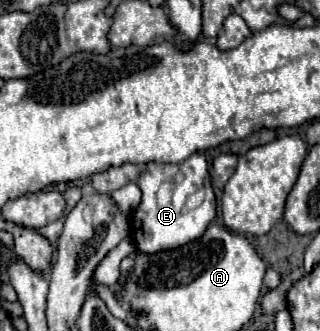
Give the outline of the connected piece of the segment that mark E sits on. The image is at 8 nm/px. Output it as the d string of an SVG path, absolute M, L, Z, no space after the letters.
M198 154L190 156L180 164L156 164L156 162L146 164L146 168L138 178L142 200L132 214L134 218L130 220L130 236L136 244L136 250L142 254L158 254L198 240L216 216L216 202L214 198L204 198L202 204L188 206L188 200L194 194L206 190L208 184L210 184L208 162L204 156Z

